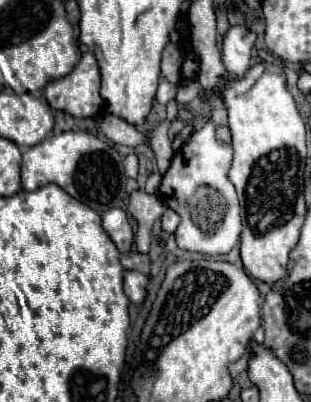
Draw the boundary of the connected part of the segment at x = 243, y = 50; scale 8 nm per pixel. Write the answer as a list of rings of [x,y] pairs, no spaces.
[[[246,24],[232,26],[228,30],[222,46],[222,62],[230,78],[242,76],[248,70],[254,42],[256,42],[256,34]]]

